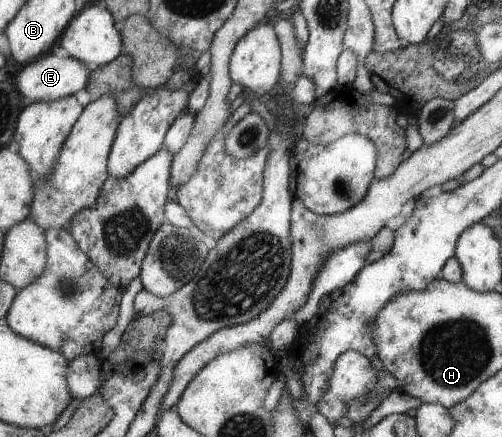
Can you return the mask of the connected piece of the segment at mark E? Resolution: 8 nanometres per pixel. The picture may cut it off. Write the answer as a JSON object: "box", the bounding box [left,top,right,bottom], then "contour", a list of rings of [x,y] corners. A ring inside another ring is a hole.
{"box":[16,53,92,101],"contour":[[[48,53],[24,66],[16,77],[18,91],[23,97],[30,97],[32,101],[54,101],[74,96],[80,89],[88,89],[89,81],[92,80],[92,68],[72,56],[62,58]]]}

